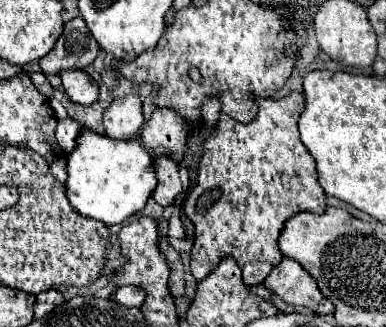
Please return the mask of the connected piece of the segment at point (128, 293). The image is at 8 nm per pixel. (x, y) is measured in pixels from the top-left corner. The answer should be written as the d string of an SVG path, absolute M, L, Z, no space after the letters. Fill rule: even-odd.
M122 285L112 295L112 299L116 299L124 307L140 307L146 299L146 291L140 287L134 287L134 285Z

